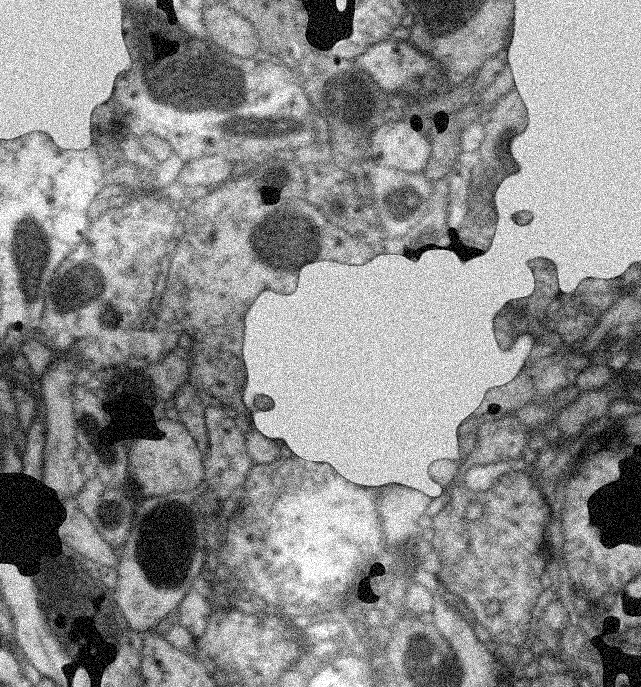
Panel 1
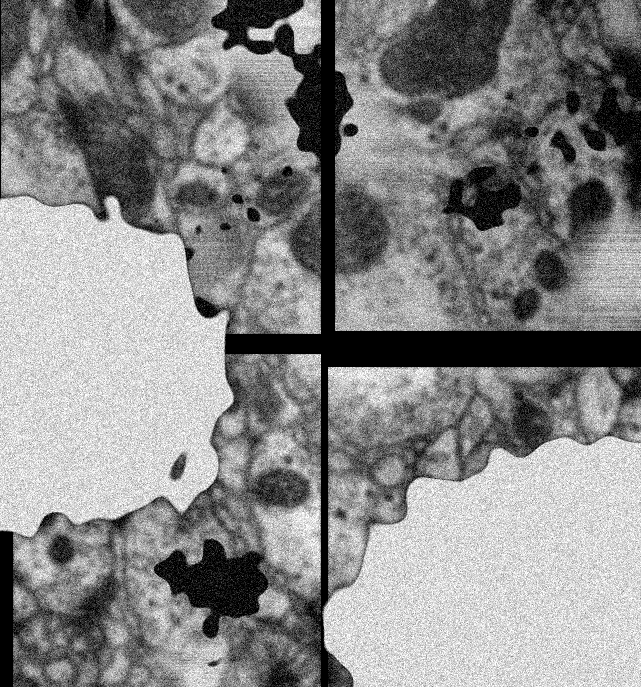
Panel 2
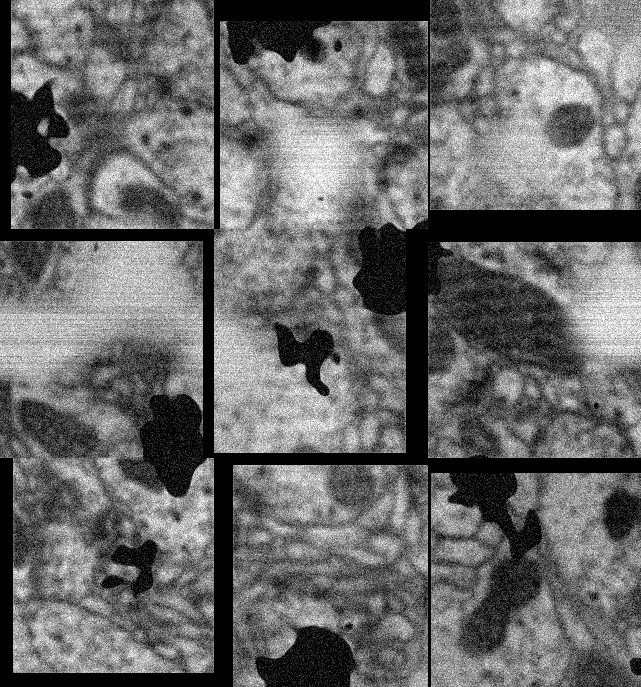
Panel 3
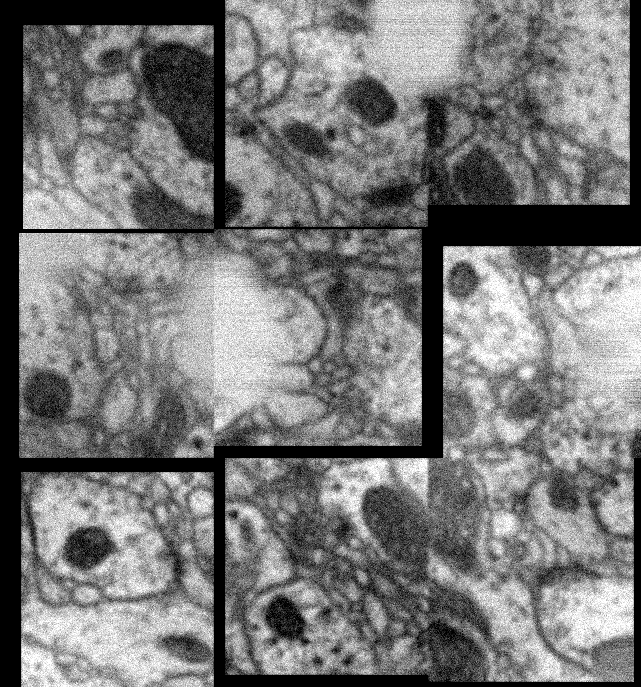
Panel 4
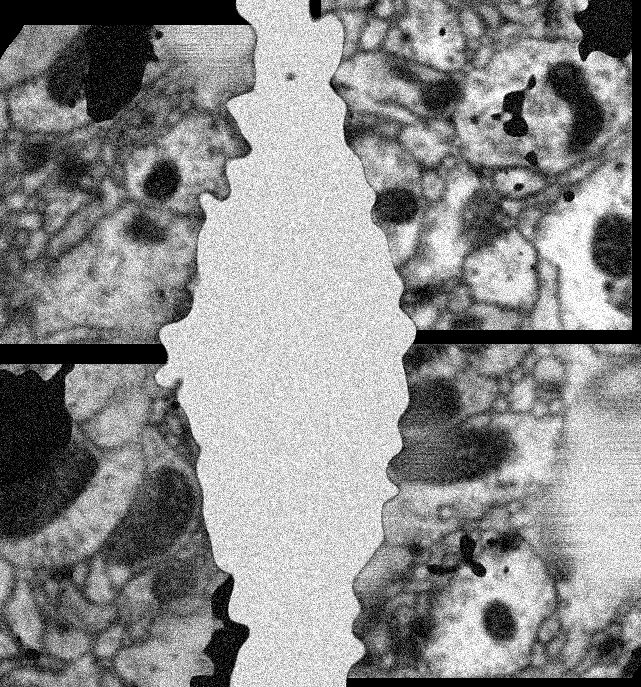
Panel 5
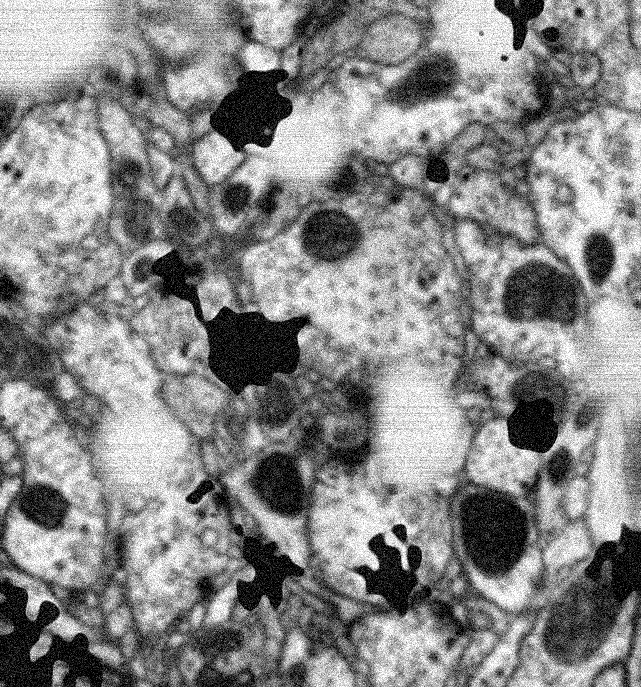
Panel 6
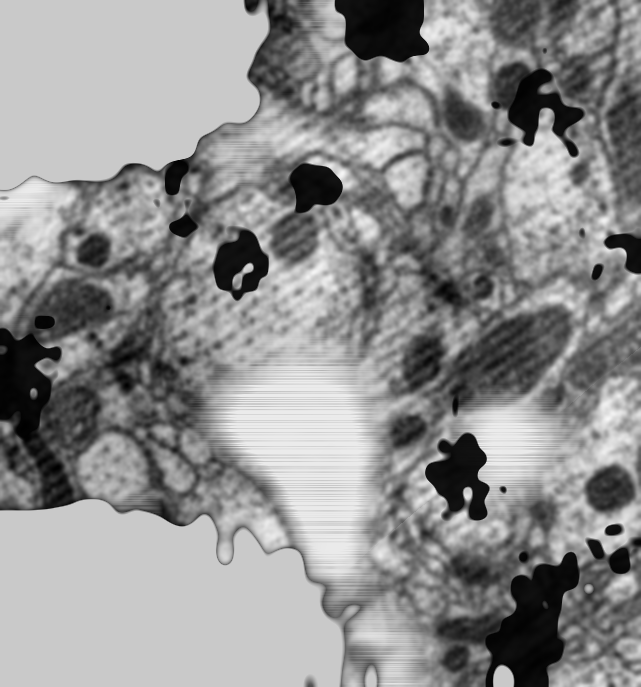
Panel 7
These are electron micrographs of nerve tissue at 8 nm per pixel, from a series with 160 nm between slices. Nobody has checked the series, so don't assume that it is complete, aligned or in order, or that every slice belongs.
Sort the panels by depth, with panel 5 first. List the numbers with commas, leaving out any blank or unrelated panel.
5, 4, 3, 7, 6, 1, 2

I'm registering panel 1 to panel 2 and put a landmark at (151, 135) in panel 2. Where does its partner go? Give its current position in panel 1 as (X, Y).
(468, 144)

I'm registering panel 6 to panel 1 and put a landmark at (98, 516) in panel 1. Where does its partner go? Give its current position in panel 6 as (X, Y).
(563, 515)

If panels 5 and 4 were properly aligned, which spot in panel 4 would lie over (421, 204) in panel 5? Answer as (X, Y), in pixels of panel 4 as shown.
(58, 429)

